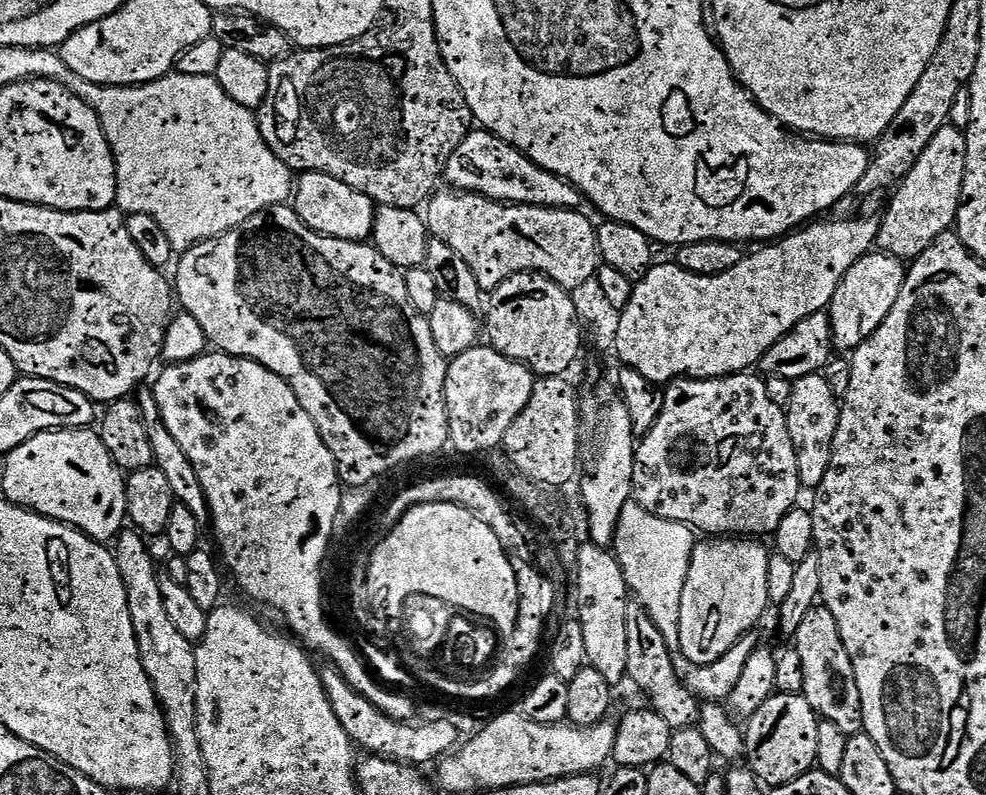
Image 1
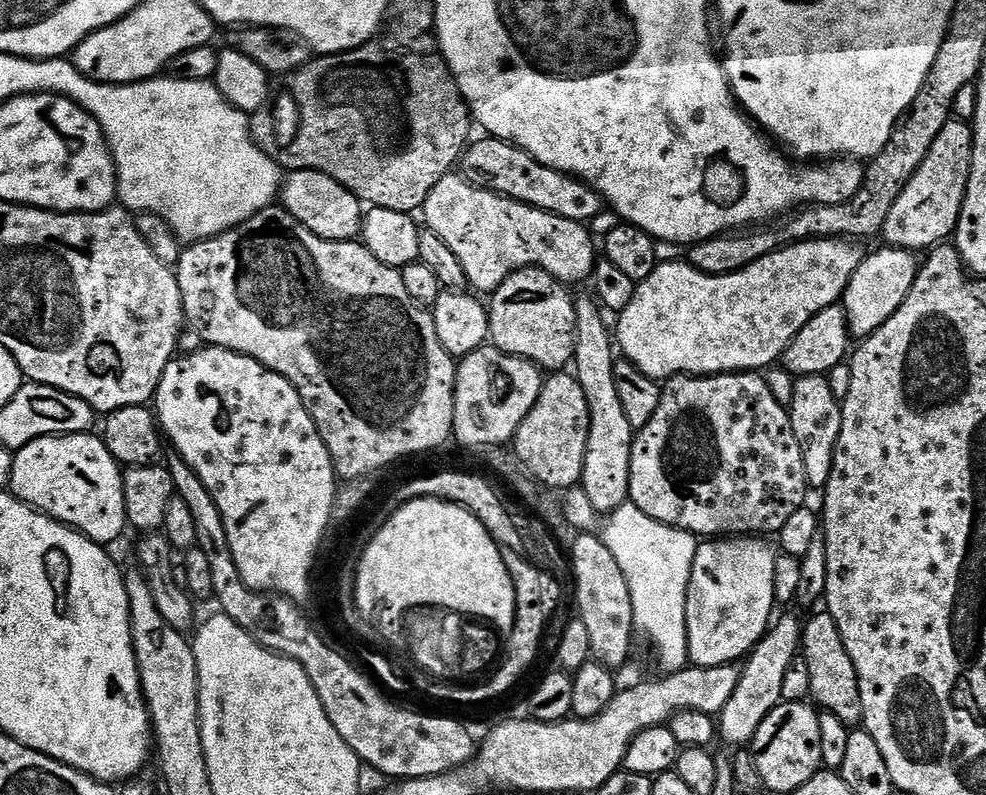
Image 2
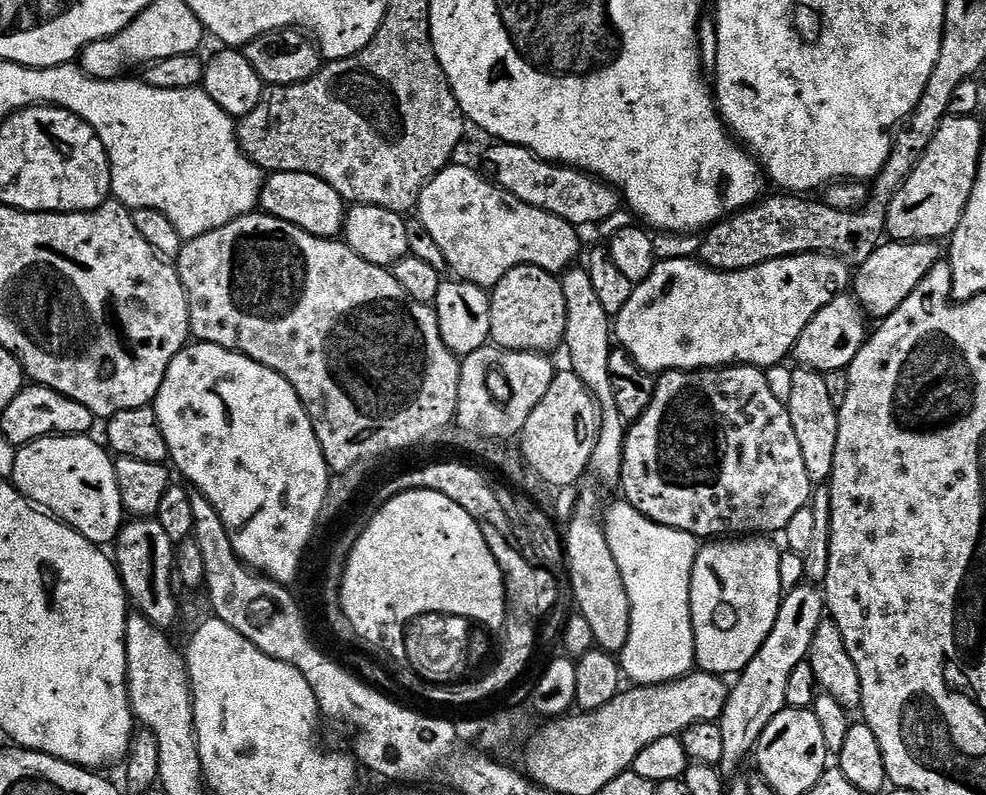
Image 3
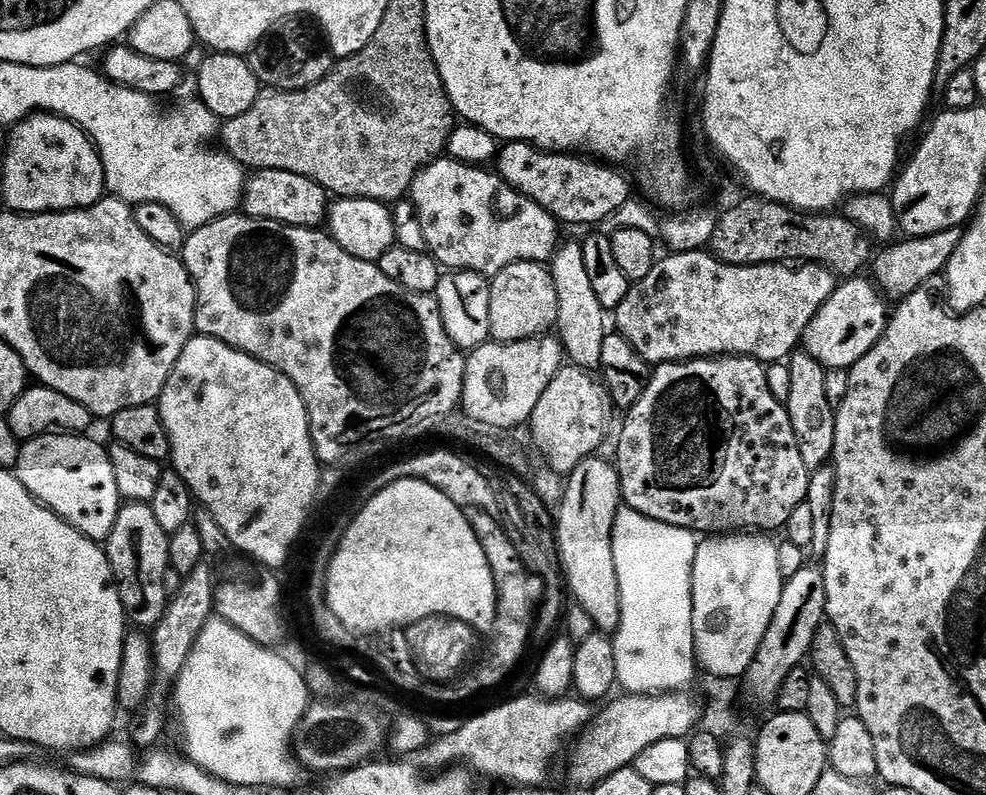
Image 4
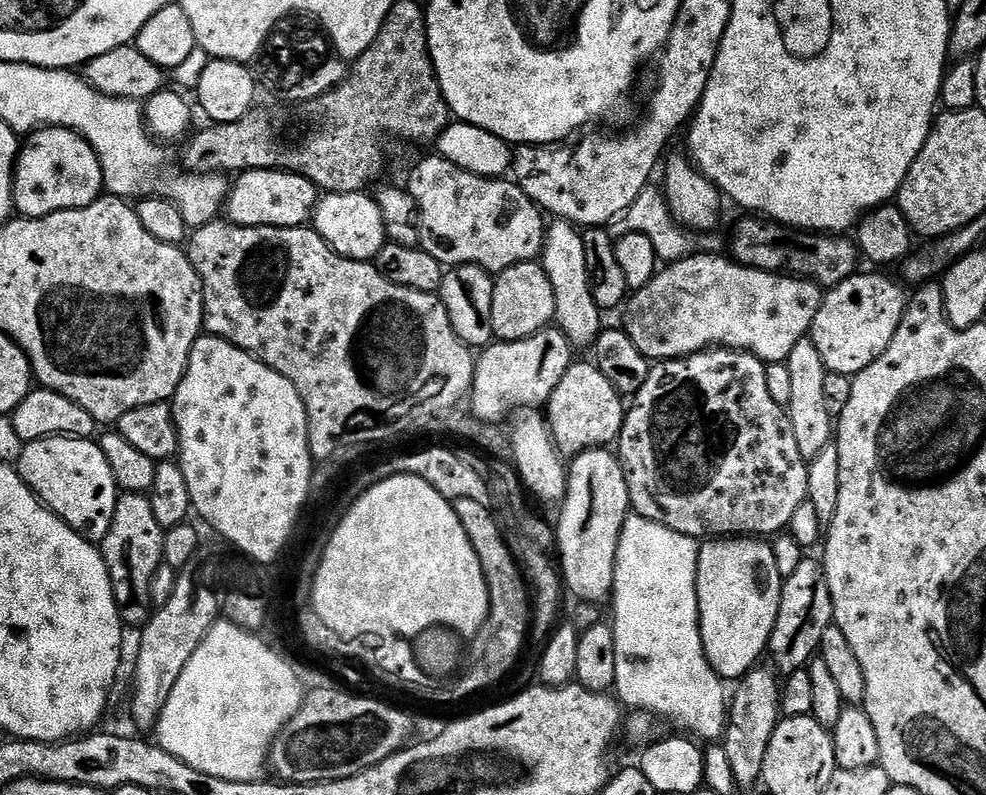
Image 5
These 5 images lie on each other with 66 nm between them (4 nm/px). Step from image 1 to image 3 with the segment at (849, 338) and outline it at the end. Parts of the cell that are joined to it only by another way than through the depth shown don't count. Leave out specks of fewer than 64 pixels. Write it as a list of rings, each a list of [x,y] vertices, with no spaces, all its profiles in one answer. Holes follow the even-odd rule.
[[[904,241],[882,242],[874,254],[859,265],[855,273],[852,290],[862,308],[875,319],[881,320],[893,313],[914,292],[918,284],[941,261],[941,245],[937,241]]]

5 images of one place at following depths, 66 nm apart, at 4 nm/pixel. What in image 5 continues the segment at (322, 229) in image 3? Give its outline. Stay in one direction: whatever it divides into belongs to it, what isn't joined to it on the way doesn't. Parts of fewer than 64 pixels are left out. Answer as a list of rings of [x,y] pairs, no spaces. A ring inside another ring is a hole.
[[[250,168],[231,181],[223,211],[227,219],[238,226],[303,228],[312,219],[317,199],[316,184],[302,174],[282,168]]]

